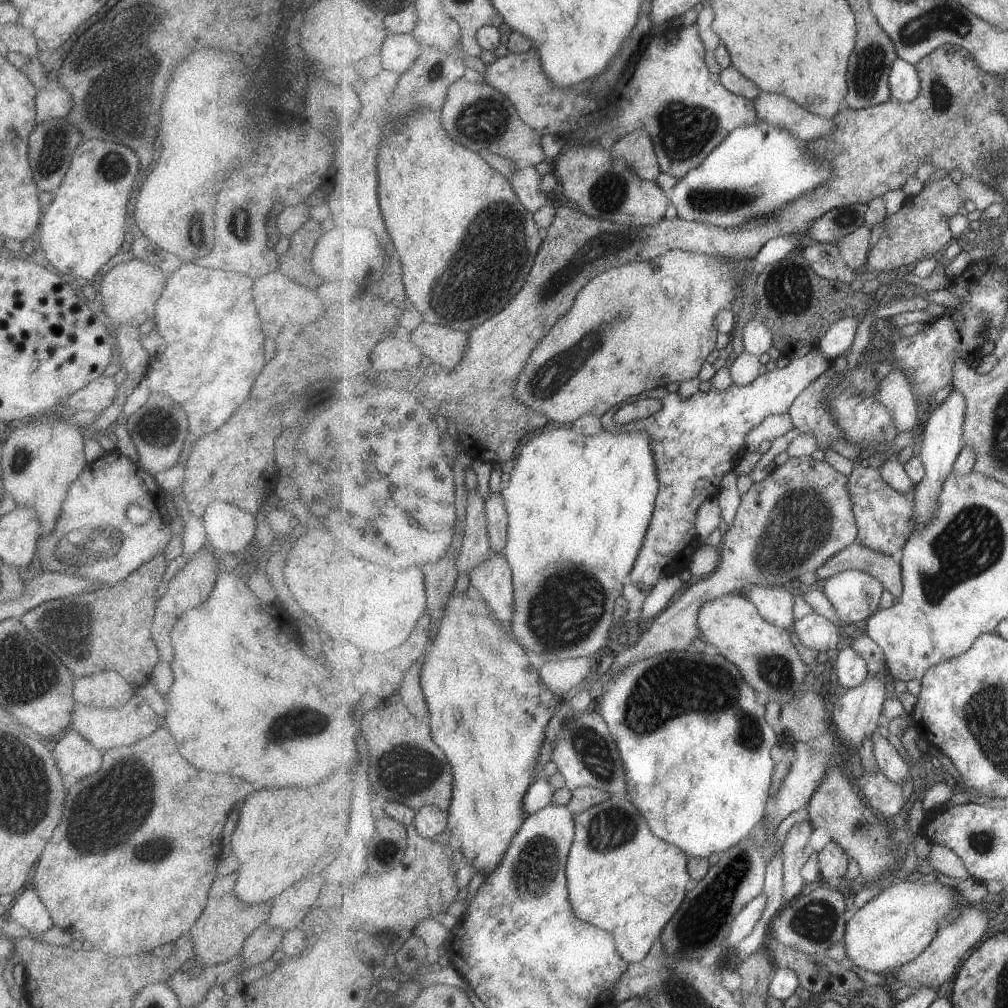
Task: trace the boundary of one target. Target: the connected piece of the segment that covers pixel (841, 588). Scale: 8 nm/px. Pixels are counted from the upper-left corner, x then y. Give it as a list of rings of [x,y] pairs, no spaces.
[[[851,569],[833,575],[820,585],[824,593],[830,598],[832,609],[837,611],[838,617],[842,621],[842,626],[839,626],[839,628],[841,630],[843,648],[843,645],[855,633],[853,624],[855,622],[861,622],[865,618],[869,619],[879,610],[879,604],[881,604],[881,598],[879,596],[885,592],[886,588],[872,574],[857,569]]]

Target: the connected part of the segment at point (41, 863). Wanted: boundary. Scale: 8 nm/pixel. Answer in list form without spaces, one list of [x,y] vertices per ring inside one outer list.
[[[157,728],[149,738],[143,738],[137,744],[129,745],[129,748],[117,747],[107,750],[103,754],[101,768],[95,774],[79,780],[77,784],[74,783],[66,791],[61,822],[59,822],[57,830],[53,832],[53,836],[49,838],[49,842],[45,844],[45,848],[41,850],[37,862],[34,864],[28,886],[36,892],[55,925],[72,933],[79,932],[84,936],[84,940],[89,941],[93,948],[97,948],[99,951],[126,957],[151,953],[153,948],[167,942],[173,944],[181,935],[190,932],[193,923],[202,913],[210,884],[216,878],[217,860],[226,851],[221,836],[223,825],[227,815],[235,809],[235,806],[242,803],[247,795],[251,794],[251,790],[253,790],[253,786],[249,782],[243,782],[243,778],[210,773],[185,761],[175,746],[175,740],[169,736],[169,732],[165,728]]]

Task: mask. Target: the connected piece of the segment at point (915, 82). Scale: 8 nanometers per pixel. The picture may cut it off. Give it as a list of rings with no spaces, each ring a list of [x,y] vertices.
[[[899,57],[893,65],[890,86],[893,99],[904,103],[915,100],[922,89],[918,67]]]

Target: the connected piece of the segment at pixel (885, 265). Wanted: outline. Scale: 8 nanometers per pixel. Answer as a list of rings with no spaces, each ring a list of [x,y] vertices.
[[[948,176],[927,185],[917,196],[906,198],[901,208],[892,215],[888,215],[882,238],[870,250],[866,266],[859,277],[863,279],[885,270],[895,270],[901,266],[917,263],[923,258],[941,254],[954,236],[949,228],[949,220],[959,212],[959,206],[966,200],[976,202],[981,211],[989,208],[994,202],[1006,202],[1006,196],[1000,191],[990,189],[987,185],[971,177],[963,176],[960,184],[955,184]]]

